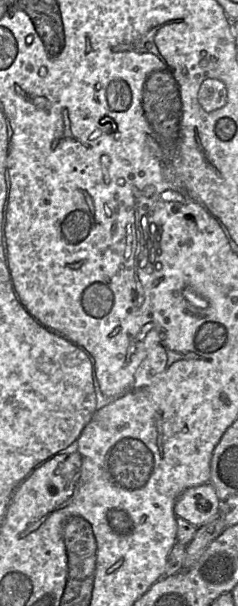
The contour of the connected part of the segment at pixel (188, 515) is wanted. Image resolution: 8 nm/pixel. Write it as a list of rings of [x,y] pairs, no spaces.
[[[210,483],[187,488],[176,500],[174,513],[196,528],[220,515],[221,500]]]

